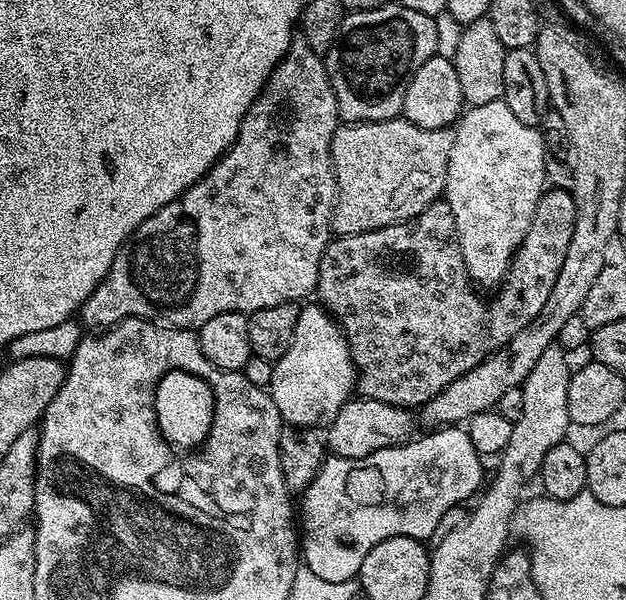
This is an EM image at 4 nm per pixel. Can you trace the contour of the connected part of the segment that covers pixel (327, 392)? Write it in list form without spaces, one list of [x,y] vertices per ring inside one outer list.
[[[313,306],[299,310],[292,345],[274,364],[268,388],[283,424],[311,429],[317,428],[317,423],[331,423],[356,391],[356,372],[346,335],[325,307]]]

